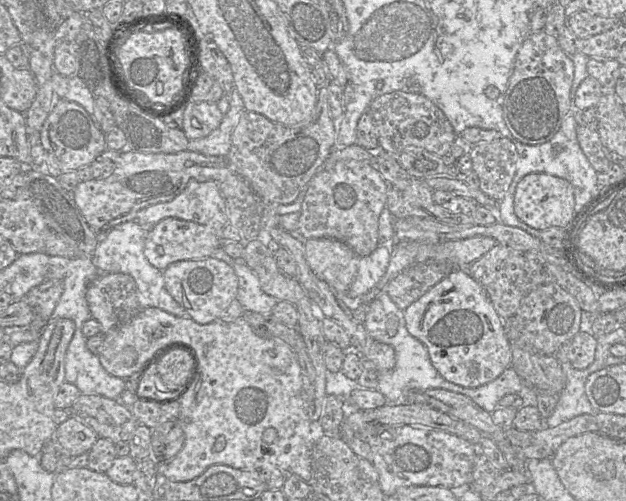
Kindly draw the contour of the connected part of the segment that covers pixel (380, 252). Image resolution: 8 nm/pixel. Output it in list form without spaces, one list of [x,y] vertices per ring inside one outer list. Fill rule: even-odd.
[[[379,245],[370,255],[360,257],[358,271],[347,295],[351,298],[368,293],[387,271],[392,255],[392,246]]]

